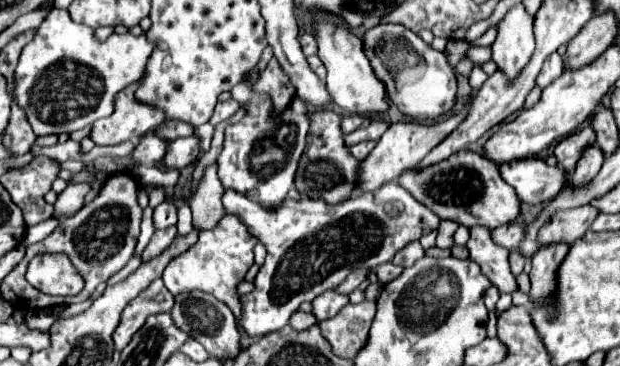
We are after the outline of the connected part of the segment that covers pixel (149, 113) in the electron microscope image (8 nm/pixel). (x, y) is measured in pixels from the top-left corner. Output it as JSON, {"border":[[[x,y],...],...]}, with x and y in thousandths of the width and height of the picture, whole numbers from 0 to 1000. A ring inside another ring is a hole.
{"border":[[[224,221],[192,249],[192,260],[185,265],[182,314],[150,336],[147,380],[156,396],[189,396],[198,385],[221,385],[231,363],[250,352],[266,331],[266,314],[250,303],[250,292],[218,281],[218,238],[224,238]]]}

